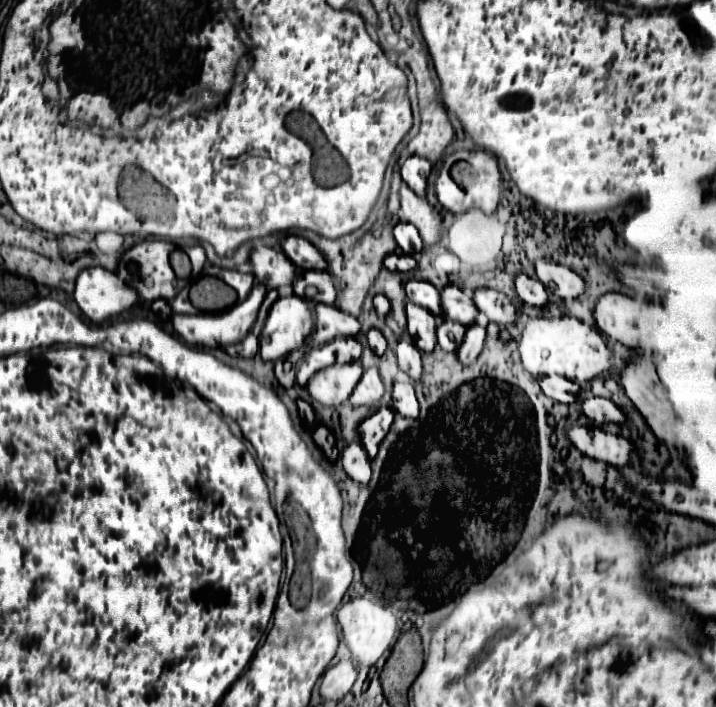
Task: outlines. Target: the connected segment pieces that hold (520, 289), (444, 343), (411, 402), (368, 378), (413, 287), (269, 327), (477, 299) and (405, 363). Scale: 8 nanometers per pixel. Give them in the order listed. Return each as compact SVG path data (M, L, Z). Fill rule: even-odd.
M520 273L520 275L516 275L514 285L516 285L518 297L520 297L524 303L534 305L534 307L546 305L546 287L544 287L538 279L532 279L532 277Z
M444 319L438 329L438 345L444 349L444 351L456 351L464 339L464 333L466 333L466 327L452 321L452 319Z
M396 381L392 393L392 407L404 417L418 417L418 399L410 381Z
M368 367L368 369L364 369L364 375L362 375L360 383L356 385L354 393L350 395L350 403L374 407L380 401L382 393L384 393L384 385L382 385L378 367Z
M412 279L412 281L408 281L404 285L404 289L406 289L406 295L408 295L408 299L412 303L428 309L434 315L440 313L440 293L438 293L438 289L432 283Z
M296 295L280 297L266 319L260 335L260 355L264 361L284 359L286 353L298 349L312 331L312 313L306 299Z
M476 289L474 291L474 305L478 307L480 313L488 317L488 321L510 325L516 321L516 309L510 303L510 299L494 289Z
M406 339L398 341L396 347L396 355L398 355L398 365L412 377L412 379L420 379L422 373L422 361L420 361L420 351L414 343L408 343Z

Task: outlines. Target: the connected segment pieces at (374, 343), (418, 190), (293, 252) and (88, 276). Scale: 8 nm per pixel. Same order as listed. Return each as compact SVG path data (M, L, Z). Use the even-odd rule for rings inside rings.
M370 329L370 337L372 337L372 341L370 341L372 351L376 355L384 355L384 351L386 351L386 339L384 339L384 335L380 331L376 331L376 329Z
M410 155L410 157L404 161L402 169L400 169L404 183L406 183L416 195L420 195L420 197L426 195L426 179L428 179L428 175L430 175L430 167L432 167L432 165L430 165L428 159L422 159L422 157L418 157L418 155Z
M288 235L280 243L284 255L298 265L298 269L326 269L324 257L318 253L318 249L304 237L298 235Z
M88 267L78 275L74 299L82 313L96 323L120 315L138 303L136 291L126 287L116 273L104 267Z

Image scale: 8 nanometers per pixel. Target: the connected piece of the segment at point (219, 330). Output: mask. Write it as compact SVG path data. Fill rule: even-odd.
M254 285L252 291L248 293L246 301L232 305L226 311L220 313L198 313L198 315L174 315L172 323L176 333L190 345L208 345L208 347L226 347L232 345L240 339L244 339L248 335L248 329L252 329L254 321L256 321L256 313L264 301L266 295L266 287L264 285Z

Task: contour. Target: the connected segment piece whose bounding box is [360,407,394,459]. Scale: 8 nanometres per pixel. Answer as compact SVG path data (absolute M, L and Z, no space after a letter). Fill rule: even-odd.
M380 407L376 413L372 413L370 417L366 417L360 423L360 437L362 437L360 441L370 459L376 457L378 445L384 439L384 435L388 433L392 421L394 421L394 411L390 407Z

